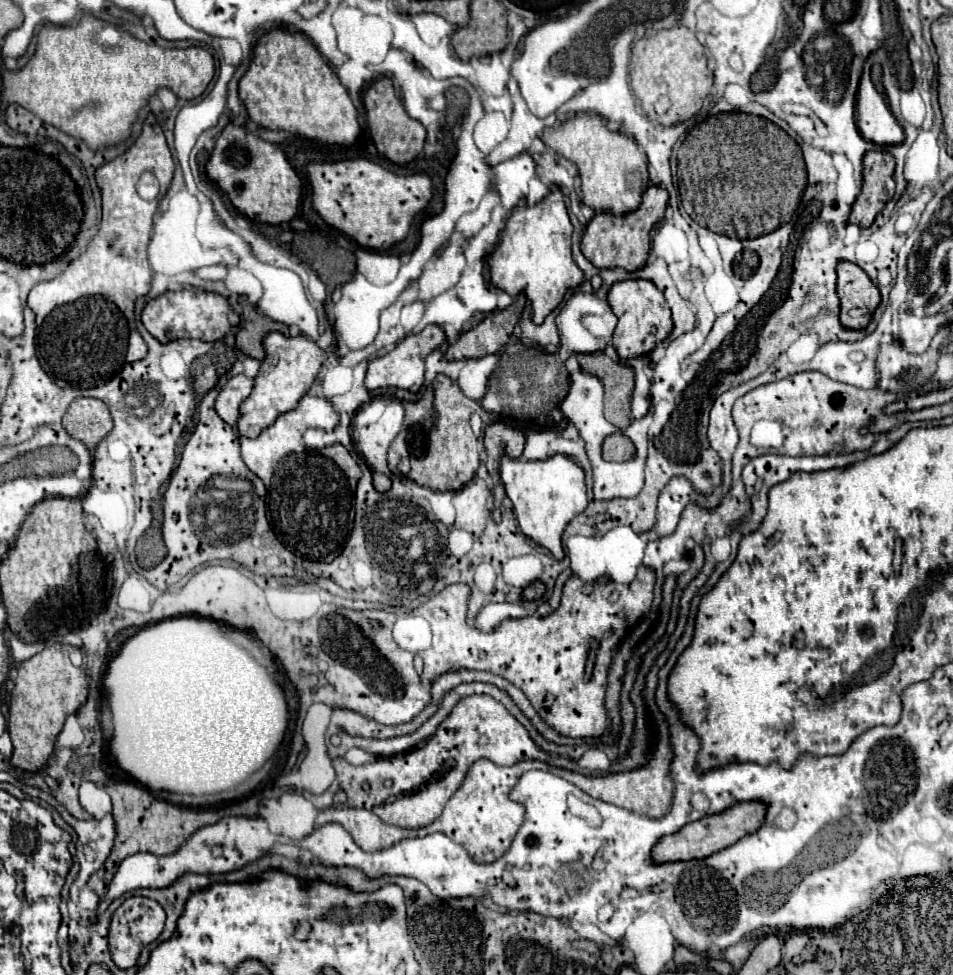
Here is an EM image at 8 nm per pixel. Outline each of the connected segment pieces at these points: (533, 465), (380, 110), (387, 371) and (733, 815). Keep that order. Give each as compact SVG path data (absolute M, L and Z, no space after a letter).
M556 454L548 460L524 462L502 456L500 476L506 486L506 496L514 504L514 514L520 524L520 530L534 540L536 544L550 550L554 558L564 558L562 548L562 534L568 522L586 510L588 496L586 496L586 482L584 470L564 454Z
M380 78L374 84L370 84L370 88L364 92L364 106L368 114L368 128L370 128L372 140L378 152L384 154L390 162L402 166L412 162L422 152L424 138L426 138L424 126L406 114L400 98L396 102L396 90L390 78Z
M434 324L426 326L420 334L412 334L408 338L404 338L392 352L388 352L382 358L376 358L376 360L368 362L368 374L366 374L366 380L364 380L366 388L376 390L376 388L394 386L394 388L404 388L404 390L410 390L410 392L418 392L424 384L424 360L444 340L446 340L446 336L444 336L442 328L434 326Z
M752 800L752 802L738 802L732 808L726 808L720 814L712 814L712 816L704 816L696 822L686 824L680 832L664 836L652 850L652 858L654 862L662 864L662 862L676 862L676 860L692 860L692 858L708 858L714 852L720 852L726 846L732 846L734 842L738 842L740 838L756 832L762 822L764 822L764 812L766 812L766 804L760 800Z

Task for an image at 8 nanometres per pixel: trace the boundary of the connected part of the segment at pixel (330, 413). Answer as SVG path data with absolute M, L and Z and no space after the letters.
M304 396L298 406L286 414L282 414L274 426L266 428L260 432L260 436L256 440L252 438L240 438L242 442L242 458L246 462L246 466L260 476L262 482L270 482L272 484L272 476L276 476L276 464L280 464L280 460L284 460L284 456L304 456L306 448L302 444L302 434L308 428L322 428L322 430L334 430L338 426L339 416L332 410L330 402L326 398L318 398L318 396Z

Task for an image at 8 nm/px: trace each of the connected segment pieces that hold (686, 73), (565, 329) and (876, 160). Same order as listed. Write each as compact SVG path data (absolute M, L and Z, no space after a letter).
M680 22L668 30L648 30L646 36L634 44L630 78L632 90L648 118L664 126L674 126L692 118L712 90L712 74L706 66L704 46L698 42L696 34Z
M575 292L566 300L564 308L556 316L556 326L560 332L560 348L566 348L571 354L589 354L602 352L608 340L596 340L588 328L582 324L586 314L602 316L610 312L607 301L601 300L595 294Z
M886 150L868 152L864 156L862 176L862 192L852 204L850 222L868 228L884 204L894 196L894 156Z

